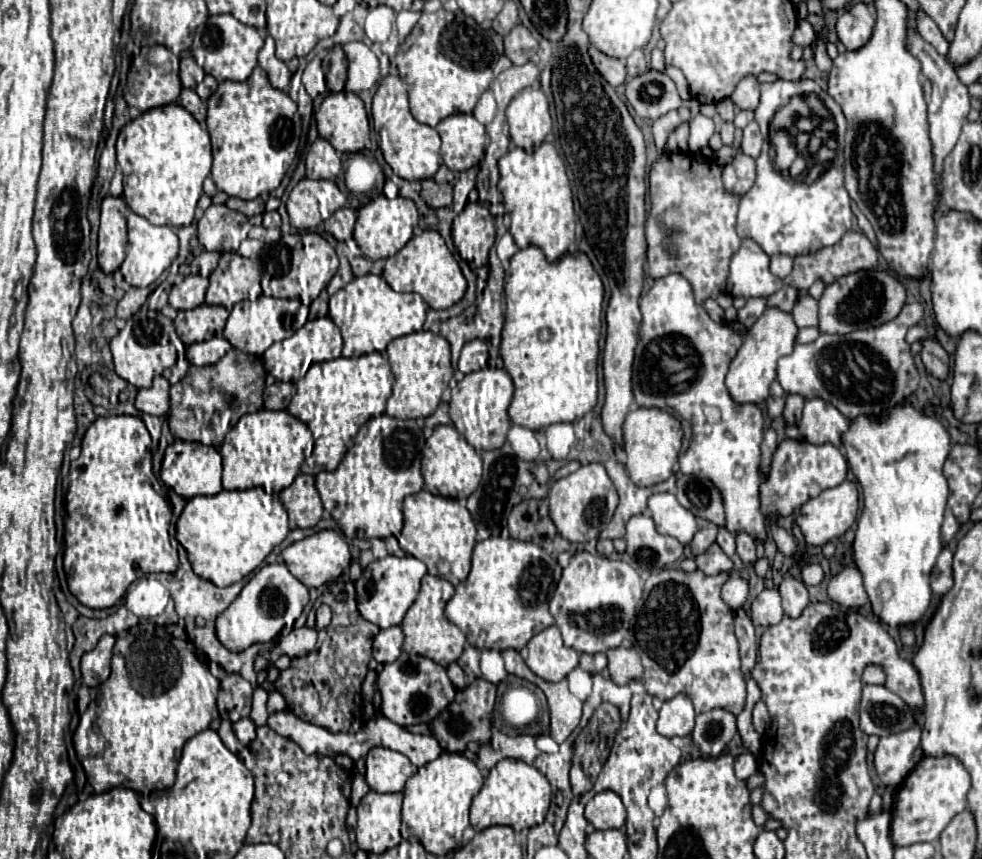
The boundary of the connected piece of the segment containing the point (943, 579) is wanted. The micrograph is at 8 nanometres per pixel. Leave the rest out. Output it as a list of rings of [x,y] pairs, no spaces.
[[[944,548],[932,570],[932,592],[946,594],[952,588],[952,552]]]

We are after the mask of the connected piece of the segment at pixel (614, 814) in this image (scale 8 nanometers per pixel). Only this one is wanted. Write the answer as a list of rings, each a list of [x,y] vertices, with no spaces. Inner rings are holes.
[[[604,790],[586,804],[586,820],[596,830],[622,828],[622,824],[626,822],[626,808],[616,792]]]

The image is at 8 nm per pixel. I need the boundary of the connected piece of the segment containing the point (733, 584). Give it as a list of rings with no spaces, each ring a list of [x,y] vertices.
[[[730,576],[730,580],[722,586],[722,598],[734,610],[742,608],[748,594],[750,594],[750,584],[748,584],[748,580],[744,580],[740,576]]]

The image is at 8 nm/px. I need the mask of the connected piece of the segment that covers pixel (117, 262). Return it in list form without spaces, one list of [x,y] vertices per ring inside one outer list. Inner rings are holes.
[[[104,198],[98,232],[98,268],[104,274],[118,270],[126,256],[126,216],[130,214],[124,198]]]

